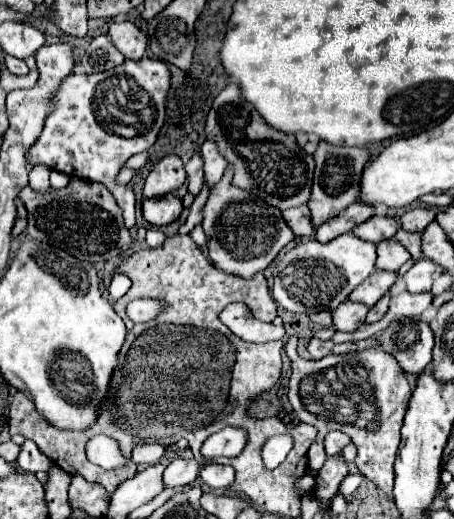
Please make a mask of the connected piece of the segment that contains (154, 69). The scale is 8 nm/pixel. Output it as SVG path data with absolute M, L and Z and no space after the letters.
M141 58L137 62L125 60L119 68L99 74L71 74L61 82L61 88L55 94L55 110L47 116L43 132L35 144L31 144L27 158L31 166L45 164L51 170L59 170L69 174L71 178L83 178L105 184L111 194L115 196L119 208L123 210L125 226L135 228L135 192L129 184L117 184L115 178L125 162L137 154L149 150L161 126L165 124L165 100L171 86L171 72L169 68L157 58Z

